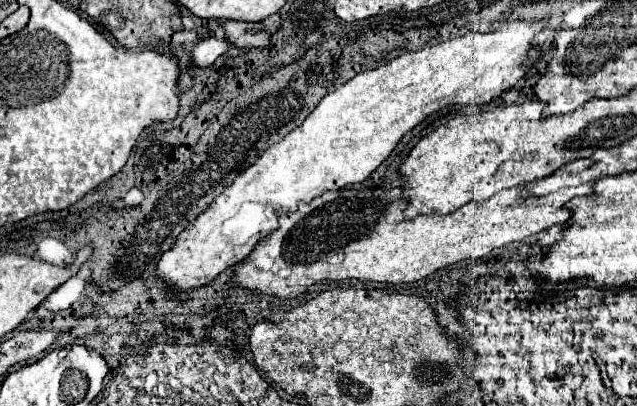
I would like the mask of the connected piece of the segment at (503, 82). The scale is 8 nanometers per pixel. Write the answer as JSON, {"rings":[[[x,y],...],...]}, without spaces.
{"rings":[[[549,18],[511,20],[503,28],[487,34],[467,32],[453,40],[401,54],[385,66],[365,70],[337,90],[329,92],[301,126],[289,132],[283,140],[271,144],[253,166],[239,174],[235,182],[213,200],[209,210],[197,216],[193,226],[183,230],[175,246],[161,256],[157,264],[157,276],[183,292],[209,284],[225,268],[245,260],[253,246],[277,228],[281,214],[297,210],[301,202],[311,202],[327,190],[339,190],[343,186],[363,182],[393,152],[403,134],[413,130],[429,114],[449,104],[483,104],[511,90],[517,86],[517,82],[525,80],[527,72],[535,64],[539,50],[533,44],[533,38],[545,28],[547,20]]]}

